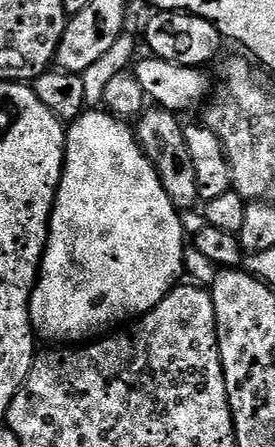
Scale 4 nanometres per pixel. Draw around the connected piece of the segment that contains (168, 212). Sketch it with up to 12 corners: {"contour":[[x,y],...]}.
{"contour":[[66,127],[31,328],[83,344],[184,273],[136,131]]}

